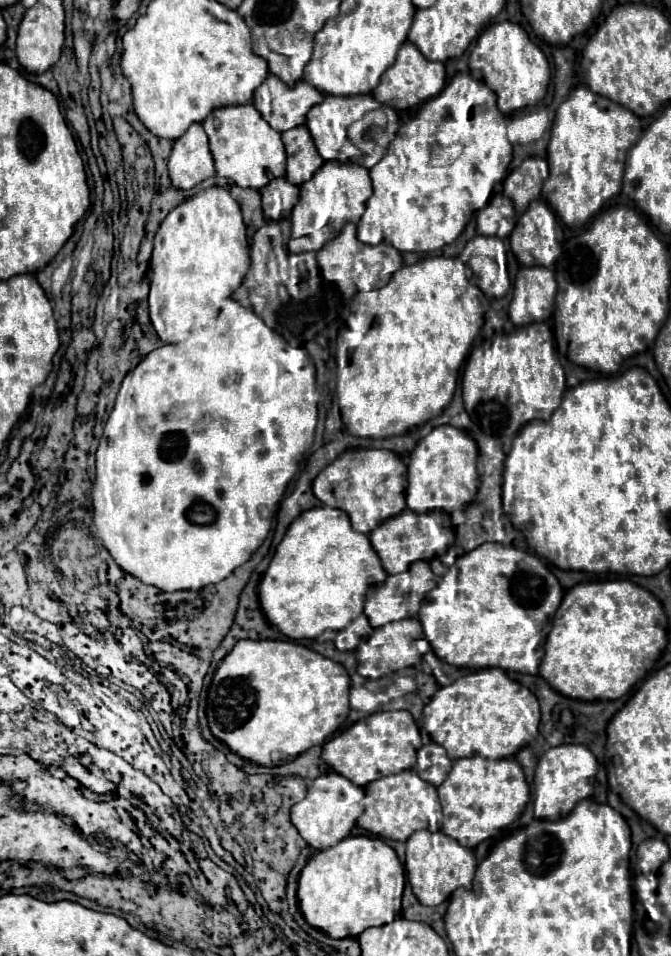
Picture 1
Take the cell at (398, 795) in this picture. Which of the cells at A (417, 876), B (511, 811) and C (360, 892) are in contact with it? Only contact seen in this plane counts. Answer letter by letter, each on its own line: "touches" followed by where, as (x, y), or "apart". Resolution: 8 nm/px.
A: touches (421, 830)
B: touches (440, 809)
C: touches (377, 836)

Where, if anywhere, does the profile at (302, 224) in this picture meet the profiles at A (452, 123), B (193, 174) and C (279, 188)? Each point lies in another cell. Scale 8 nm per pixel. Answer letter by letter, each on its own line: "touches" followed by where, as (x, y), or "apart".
A: touches (369, 197)
B: apart
C: touches (296, 202)

